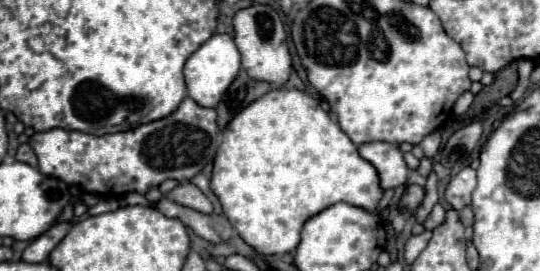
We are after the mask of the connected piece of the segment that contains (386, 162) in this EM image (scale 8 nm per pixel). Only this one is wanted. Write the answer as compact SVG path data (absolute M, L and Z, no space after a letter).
M361 143L359 153L363 159L375 165L381 177L381 187L391 189L391 187L401 187L407 181L409 167L403 161L403 153L397 145L393 143Z

